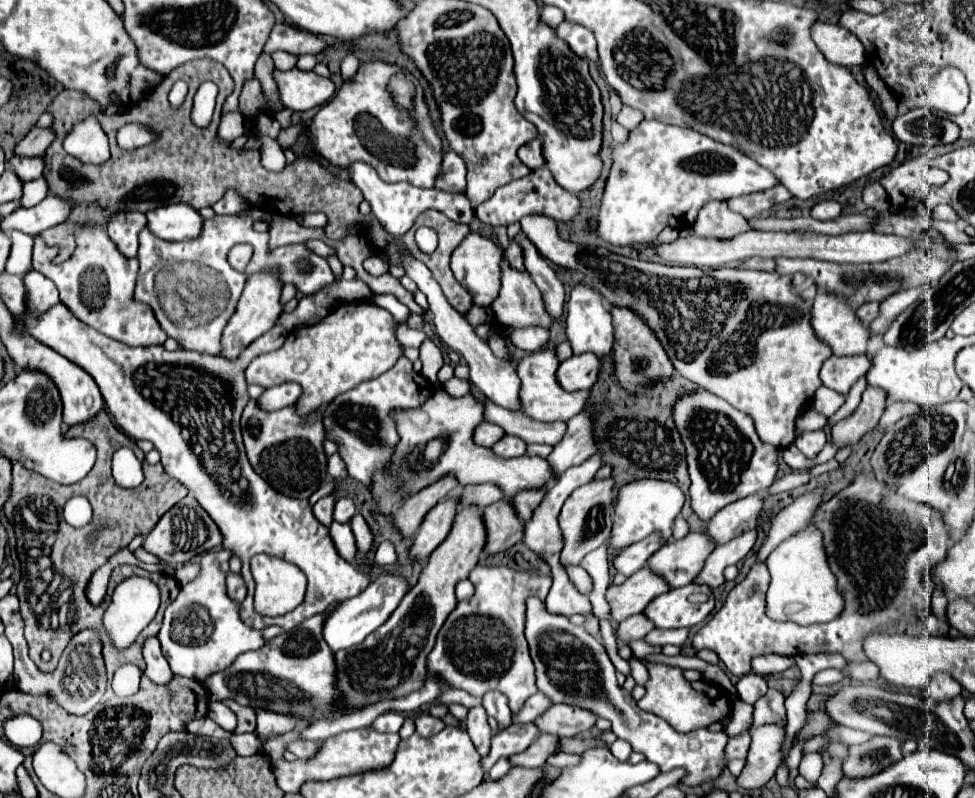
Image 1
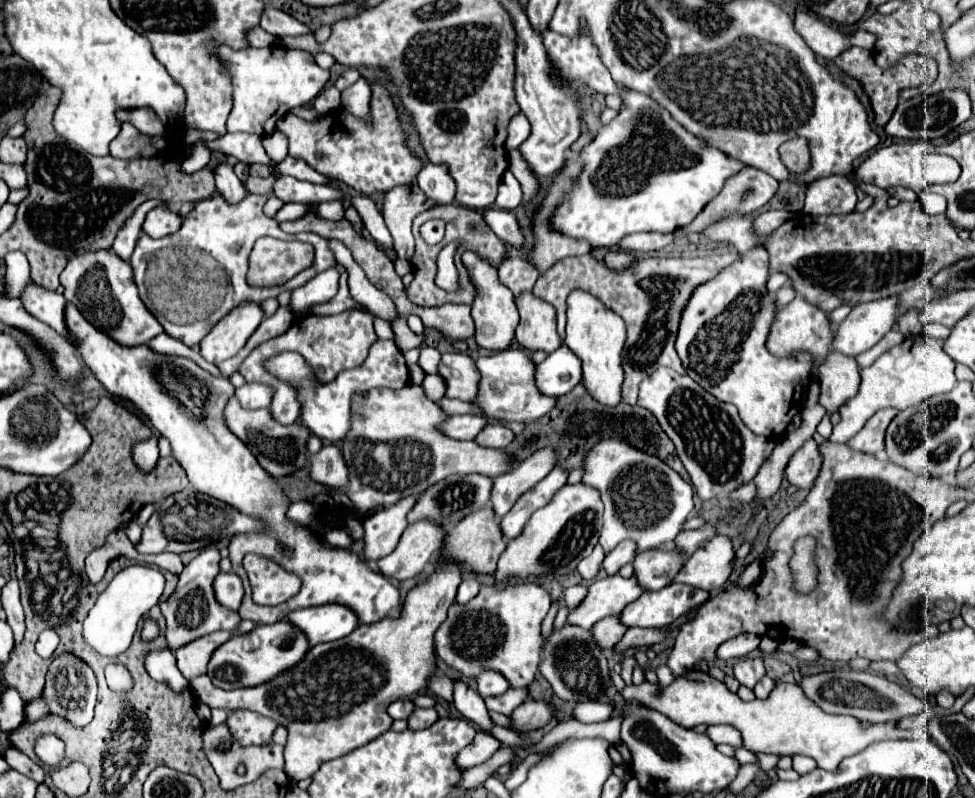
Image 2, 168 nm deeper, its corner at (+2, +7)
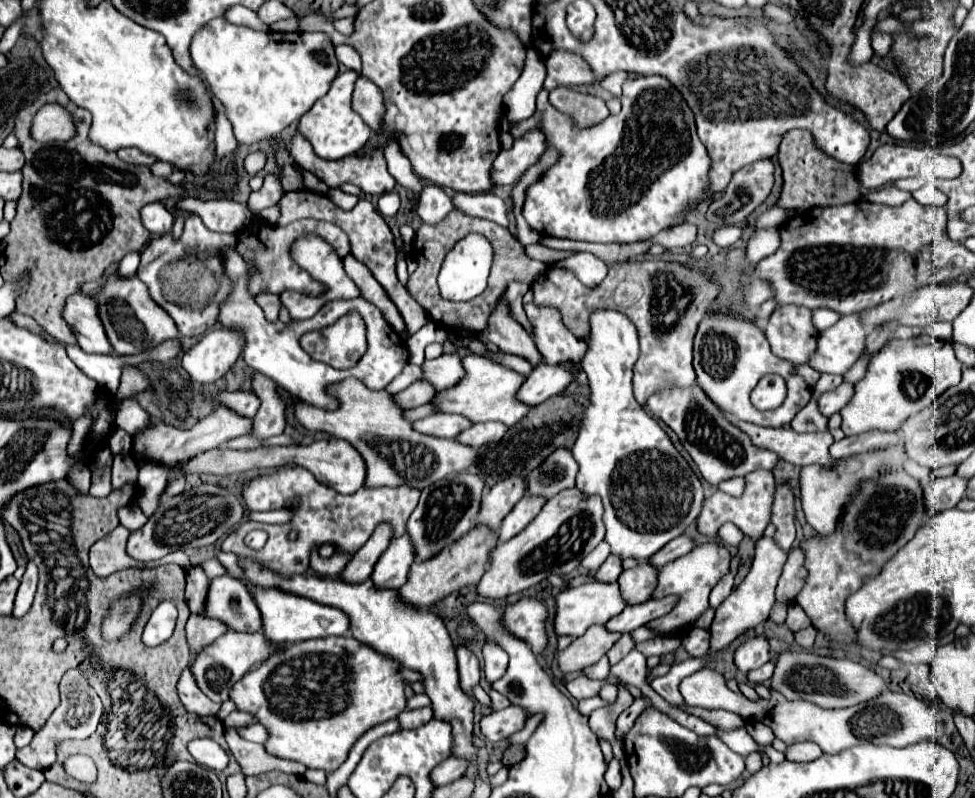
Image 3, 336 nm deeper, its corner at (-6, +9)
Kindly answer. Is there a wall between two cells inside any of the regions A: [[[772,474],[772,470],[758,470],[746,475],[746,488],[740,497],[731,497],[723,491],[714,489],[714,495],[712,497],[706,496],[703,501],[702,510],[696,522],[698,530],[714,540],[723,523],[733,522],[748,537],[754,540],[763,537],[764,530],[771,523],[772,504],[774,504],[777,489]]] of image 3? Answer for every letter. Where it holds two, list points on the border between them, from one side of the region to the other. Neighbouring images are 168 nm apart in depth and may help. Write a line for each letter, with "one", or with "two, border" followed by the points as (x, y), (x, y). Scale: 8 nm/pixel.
A: one

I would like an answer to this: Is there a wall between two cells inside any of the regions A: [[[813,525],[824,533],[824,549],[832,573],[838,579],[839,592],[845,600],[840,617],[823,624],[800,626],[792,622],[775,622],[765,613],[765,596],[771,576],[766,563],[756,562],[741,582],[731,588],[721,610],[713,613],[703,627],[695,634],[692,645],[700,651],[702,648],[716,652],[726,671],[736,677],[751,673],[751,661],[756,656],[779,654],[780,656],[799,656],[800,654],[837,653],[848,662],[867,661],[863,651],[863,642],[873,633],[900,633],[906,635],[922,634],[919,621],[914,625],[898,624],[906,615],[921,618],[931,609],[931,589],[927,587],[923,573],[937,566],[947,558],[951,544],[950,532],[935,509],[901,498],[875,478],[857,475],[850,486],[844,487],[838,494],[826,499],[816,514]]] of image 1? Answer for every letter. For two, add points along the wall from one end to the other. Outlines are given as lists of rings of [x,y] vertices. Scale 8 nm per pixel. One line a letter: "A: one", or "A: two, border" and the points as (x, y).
A: one

